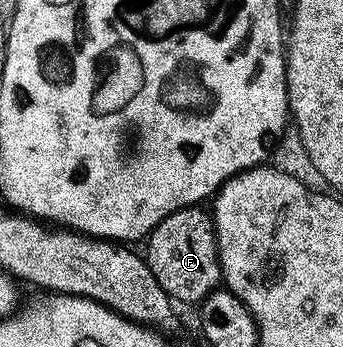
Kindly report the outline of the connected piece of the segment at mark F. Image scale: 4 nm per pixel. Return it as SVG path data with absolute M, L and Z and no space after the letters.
M205 207L182 208L164 218L151 230L145 241L146 265L152 270L156 282L167 296L175 301L183 300L191 306L197 305L219 287L222 280L222 264L218 261L218 238L214 234L214 221Z

